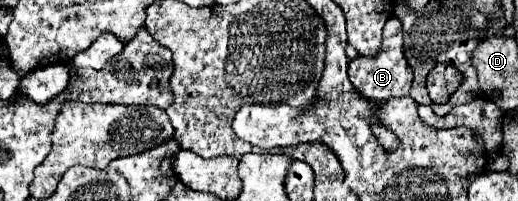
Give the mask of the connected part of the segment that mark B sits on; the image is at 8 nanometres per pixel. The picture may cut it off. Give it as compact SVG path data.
M391 17L383 29L383 47L377 57L357 57L349 61L349 81L353 83L359 97L373 101L377 105L387 103L393 97L407 97L413 81L411 67L403 55L403 29L397 17Z

